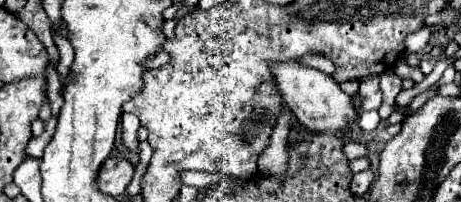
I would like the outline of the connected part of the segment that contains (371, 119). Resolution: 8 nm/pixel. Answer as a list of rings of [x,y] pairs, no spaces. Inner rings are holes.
[[[363,111],[358,118],[358,125],[365,131],[372,131],[378,127],[382,119],[378,115],[378,111]]]

